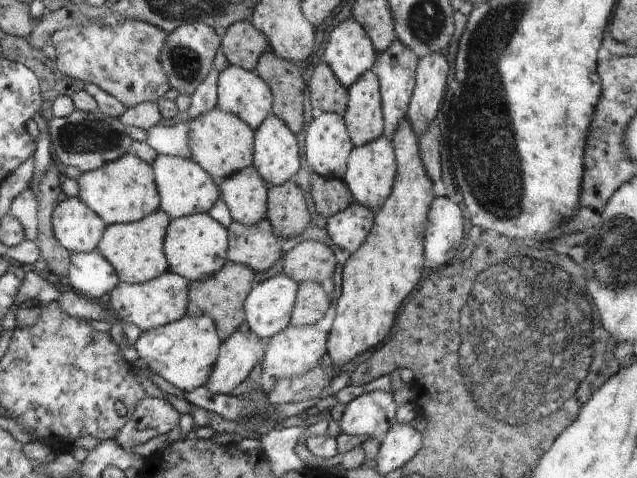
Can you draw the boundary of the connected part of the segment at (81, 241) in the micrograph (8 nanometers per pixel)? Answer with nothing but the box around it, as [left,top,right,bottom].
[51,197,107,252]

